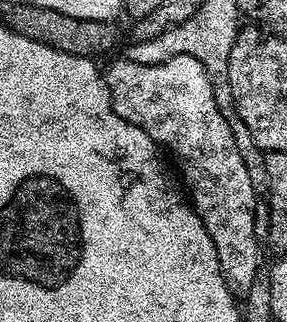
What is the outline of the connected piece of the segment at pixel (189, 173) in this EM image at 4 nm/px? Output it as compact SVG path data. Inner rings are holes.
M176 55L166 61L153 63L123 59L112 62L108 67L105 66L104 76L116 115L140 127L140 131L150 136L171 158L174 156L178 160L176 169L188 190L188 200L200 215L202 226L208 231L216 247L218 262L222 274L226 276L228 287L235 295L245 295L260 270L258 264L260 242L254 234L256 198L252 179L248 176L248 167L244 159L240 159L240 147L236 147L236 139L228 127L228 119L224 119L220 111L214 94L214 84L210 81L210 73L204 67L204 63L200 63L200 59L192 59L192 55Z

